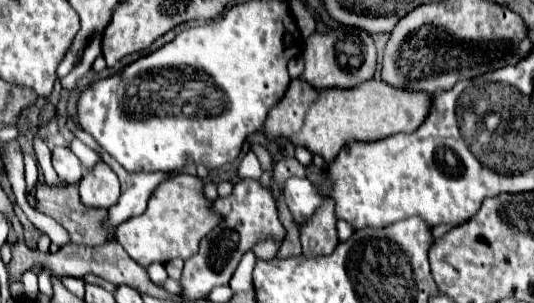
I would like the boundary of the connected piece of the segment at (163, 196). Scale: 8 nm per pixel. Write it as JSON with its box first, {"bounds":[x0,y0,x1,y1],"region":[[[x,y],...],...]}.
{"bounds":[116,173,218,267],"region":[[[178,173],[154,189],[152,199],[140,217],[132,217],[118,225],[116,239],[138,265],[148,267],[150,263],[168,263],[176,257],[192,257],[198,253],[200,239],[210,233],[218,221],[218,215],[210,209],[210,203],[202,195],[202,181],[198,177]]]}

